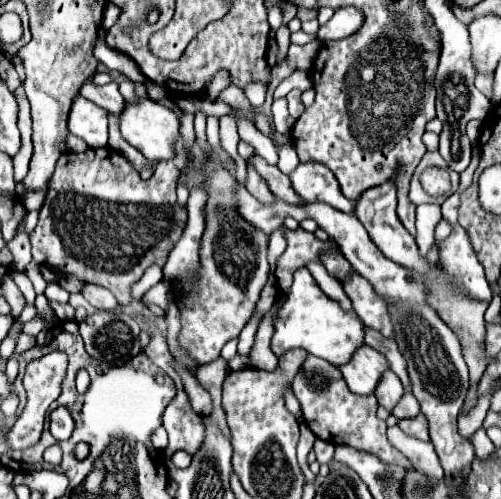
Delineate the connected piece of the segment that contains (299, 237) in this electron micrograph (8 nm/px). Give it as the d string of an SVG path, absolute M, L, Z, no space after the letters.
M284 227L284 239L286 239L286 251L282 253L282 257L278 261L278 269L276 269L280 293L288 291L296 269L306 267L312 261L320 263L322 253L338 249L332 241L320 241L320 239L316 239L314 233L308 233L302 227L298 227L294 231Z

